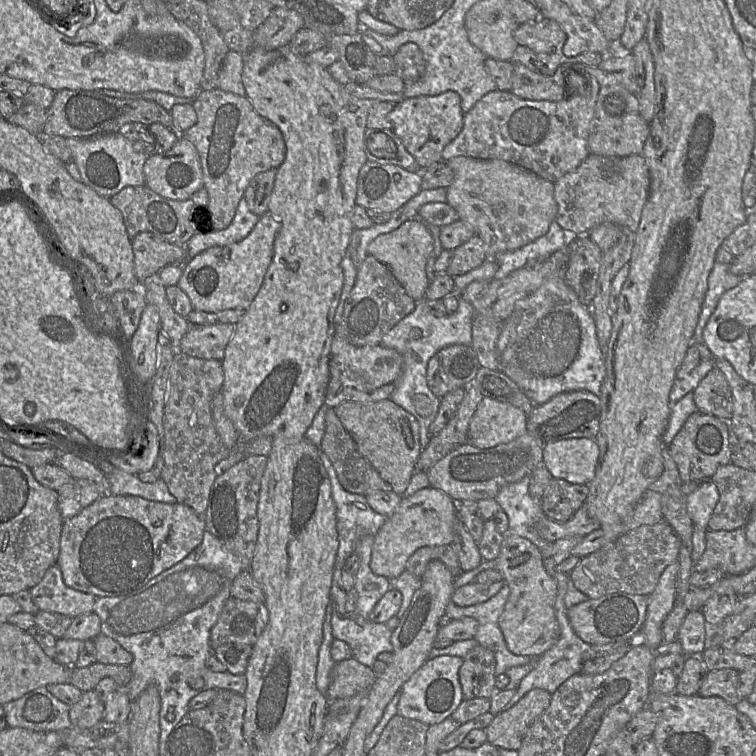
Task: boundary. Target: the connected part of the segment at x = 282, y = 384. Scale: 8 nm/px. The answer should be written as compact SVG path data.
M288 45L274 50L253 47L243 56L242 83L246 90L246 97L250 100L259 115L271 121L279 128L286 146L285 159L277 168L274 187L268 204L268 213L276 216L282 224L275 237L273 259L266 271L257 295L242 318L235 324L235 332L226 346L225 355L222 360L224 382L221 393L224 398L224 411L238 433L237 447L235 449L243 451L243 453L245 452L245 445L247 443L262 436L270 438L283 436L294 440L305 438L307 429L310 427L320 407L324 404L330 376L330 348L335 335L334 315L344 280L341 263L354 230L352 210L356 205L358 175L361 167L368 161L364 152L364 134L367 129L366 120L369 110L375 101L380 101L354 97L331 76L327 68L308 60L304 56L293 53Z

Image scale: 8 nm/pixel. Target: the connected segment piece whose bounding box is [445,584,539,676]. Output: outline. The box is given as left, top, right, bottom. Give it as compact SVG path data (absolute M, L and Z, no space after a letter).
M505 584L496 595L494 595L486 602L467 607L460 607L450 600L445 609L445 615L449 616L452 620L459 620L465 617L471 617L477 620L478 629L474 639L478 642L479 645L493 651L496 660L496 676L505 674L505 672L511 667L528 664L532 661L532 658L539 658L515 655L507 648L503 633L499 627L499 617L504 610L508 596L509 588Z

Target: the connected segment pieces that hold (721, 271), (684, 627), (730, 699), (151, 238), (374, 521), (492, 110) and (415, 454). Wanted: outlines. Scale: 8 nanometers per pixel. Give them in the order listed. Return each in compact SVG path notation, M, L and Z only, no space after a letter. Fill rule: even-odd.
M715 261L713 270L708 278L708 289L695 328L695 342L702 343L702 332L710 316L716 309L721 296L728 290L736 287L742 278L744 277L732 274L728 264Z
M688 611L678 631L685 656L700 656L709 645L709 626L701 611Z
M724 668L708 671L698 691L702 697L721 697L732 706L741 701L738 693L739 672Z
M140 232L131 240L134 253L134 272L139 282L157 277L159 271L167 265L184 265L188 259L186 247L166 242L152 232Z
M320 447L319 456L330 480L332 500L336 508L338 550L334 563L333 574L339 574L339 578L341 581L341 577L343 576L344 571L344 565L350 555L353 554L360 538L364 535L375 536L380 528L384 525L387 518L375 512L367 503L365 496L350 493L343 489L338 481L337 474L331 461L329 460L327 455L320 450Z
M568 68L565 82L565 98L557 102L523 99L511 91L498 89L488 92L464 114L463 127L444 147L442 160L457 156L501 159L556 182L576 169L590 154L588 137L600 90L597 79L582 70ZM584 82L589 85L586 94Z
M390 399L372 403L342 402L334 410L361 455L391 486L392 491L402 497L423 449L416 418Z

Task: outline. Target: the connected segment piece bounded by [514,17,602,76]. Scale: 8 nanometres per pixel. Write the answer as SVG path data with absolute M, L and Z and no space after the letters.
M545 17L519 24L514 31L514 38L518 45L528 47L536 54L539 60L539 73L545 76L553 75L564 63L583 63L597 67L602 62L602 55L598 52L565 56L562 49L567 34L557 22Z

